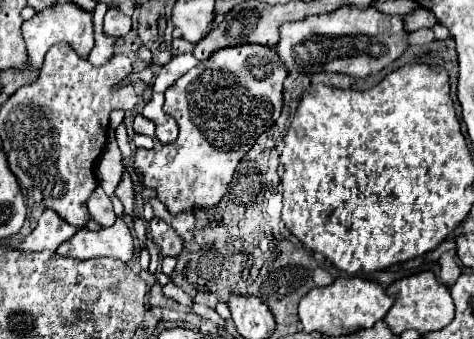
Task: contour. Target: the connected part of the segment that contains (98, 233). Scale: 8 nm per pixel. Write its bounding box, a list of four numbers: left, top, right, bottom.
[58,196,134,262]

